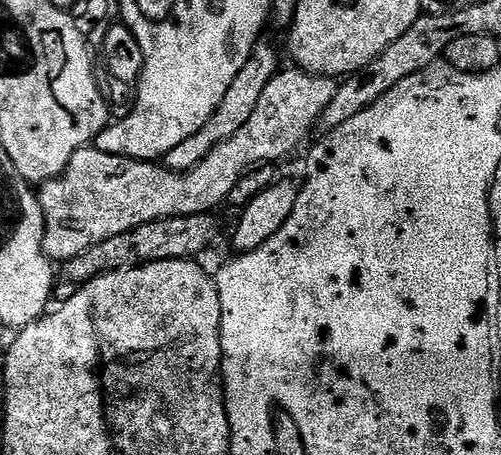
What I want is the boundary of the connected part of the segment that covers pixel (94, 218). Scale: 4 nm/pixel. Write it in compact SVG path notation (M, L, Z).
M279 70L278 74L264 85L264 93L260 93L260 101L256 101L256 109L252 117L248 117L244 129L232 133L222 143L216 144L212 153L200 161L190 171L176 172L164 165L145 159L129 159L112 153L104 153L97 145L81 147L72 153L72 161L68 161L65 175L41 184L36 202L42 209L42 217L46 222L46 232L42 248L51 261L65 261L92 249L92 245L100 245L100 241L108 241L108 237L120 237L120 233L128 233L128 229L136 229L140 225L148 225L157 219L170 219L181 215L204 215L217 212L217 207L227 202L229 194L236 183L254 168L263 164L277 164L278 159L290 155L310 135L310 130L319 126L328 101L336 97L339 80L325 75L310 75L307 71Z

